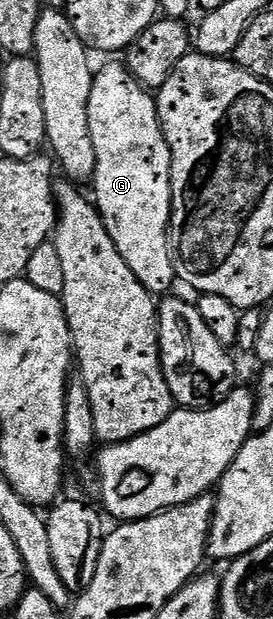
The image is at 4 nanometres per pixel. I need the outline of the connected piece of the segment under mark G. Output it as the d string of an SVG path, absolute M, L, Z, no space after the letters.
M112 62L109 66L104 66L101 70L99 67L95 71L92 87L90 88L88 115L90 116L90 140L94 140L94 156L96 157L96 176L94 179L94 187L96 186L96 195L94 195L96 210L106 224L106 232L110 232L110 240L114 240L114 248L118 248L122 260L126 260L126 268L130 268L130 272L134 272L134 276L138 276L142 288L146 288L149 294L153 296L167 295L171 291L168 289L174 284L177 285L178 282L176 269L172 263L172 253L168 247L168 225L172 219L172 153L170 152L170 144L166 144L166 136L160 127L155 97L149 93L137 78L129 74L125 65L120 63L119 66L118 63Z

